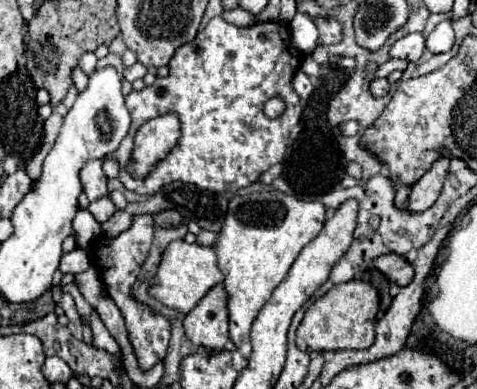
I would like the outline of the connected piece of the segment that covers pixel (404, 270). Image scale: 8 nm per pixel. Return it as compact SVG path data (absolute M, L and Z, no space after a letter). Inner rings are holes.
M393 253L377 257L373 263L375 263L375 267L377 267L383 275L387 275L387 279L389 279L391 283L395 283L395 285L399 285L399 287L409 285L411 279L413 279L413 273L415 273L413 267L411 267L411 263L409 263L405 257L393 255Z

